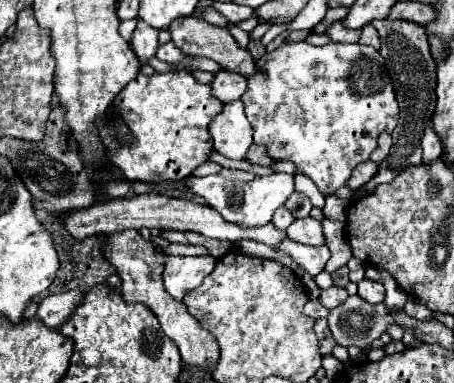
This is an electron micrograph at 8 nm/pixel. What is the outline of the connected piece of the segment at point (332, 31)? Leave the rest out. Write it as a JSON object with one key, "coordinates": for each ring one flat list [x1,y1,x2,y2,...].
{"coordinates":[[335,22,335,24,327,30,327,36,329,36,333,42,357,42,359,36,361,36,361,30,349,30,349,28,345,28,341,22]]}

